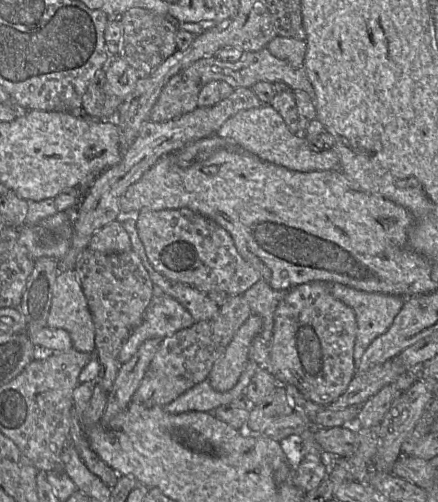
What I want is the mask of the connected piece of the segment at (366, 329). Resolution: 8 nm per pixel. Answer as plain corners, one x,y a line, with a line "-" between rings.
338,283
328,284
328,290
355,312
357,334
354,344
354,363
357,367
371,342
389,329
404,306
406,298
365,292

